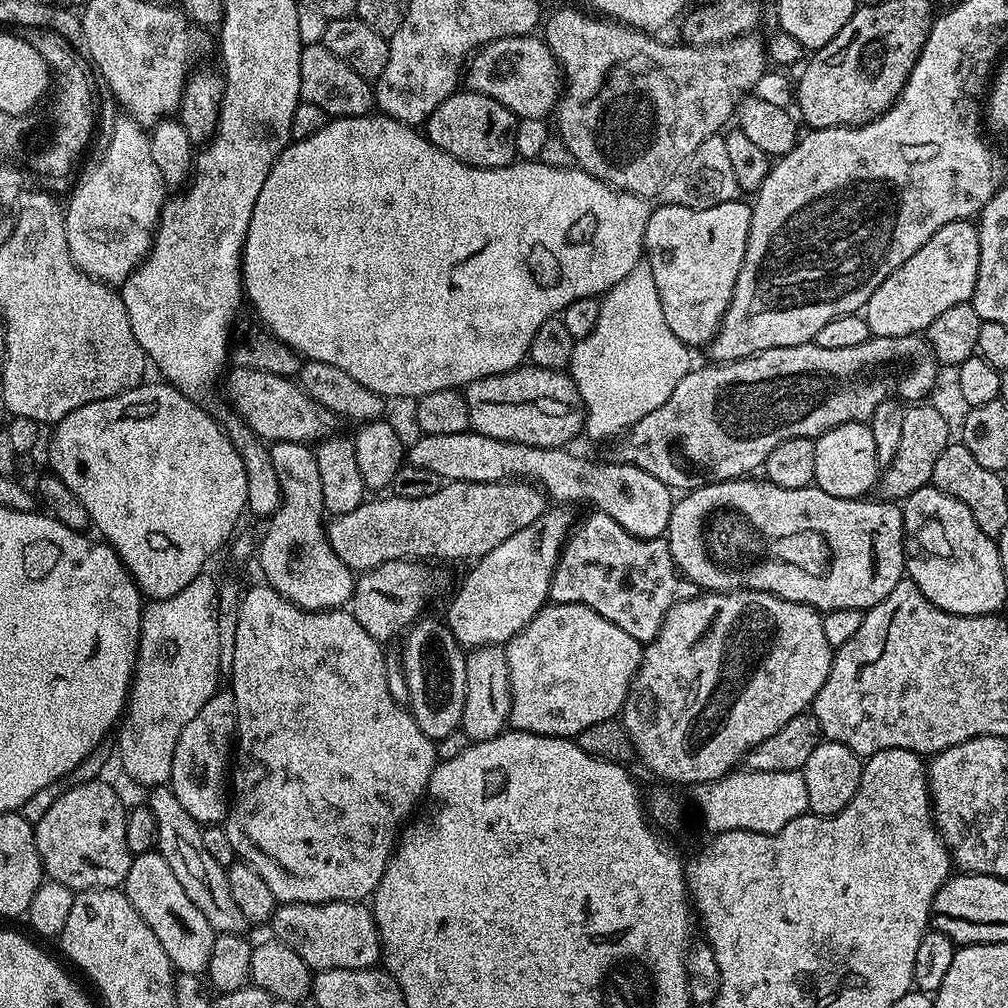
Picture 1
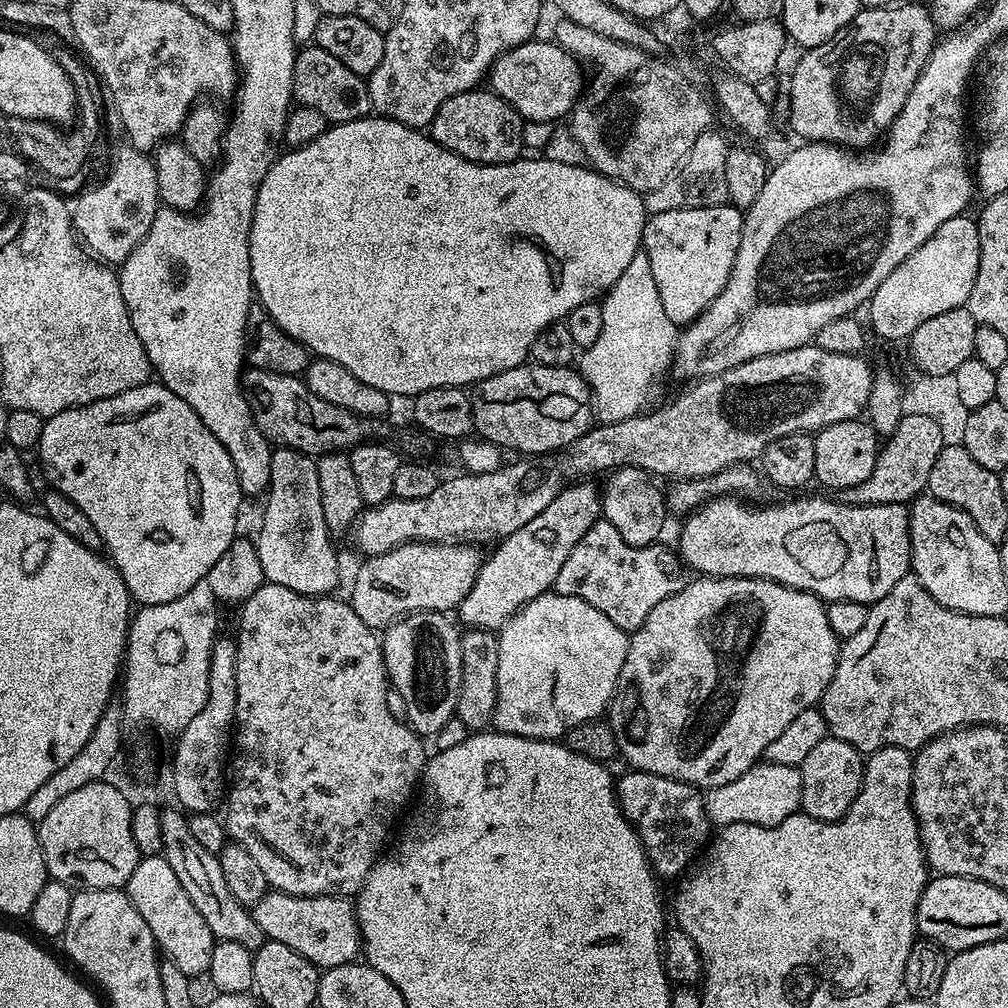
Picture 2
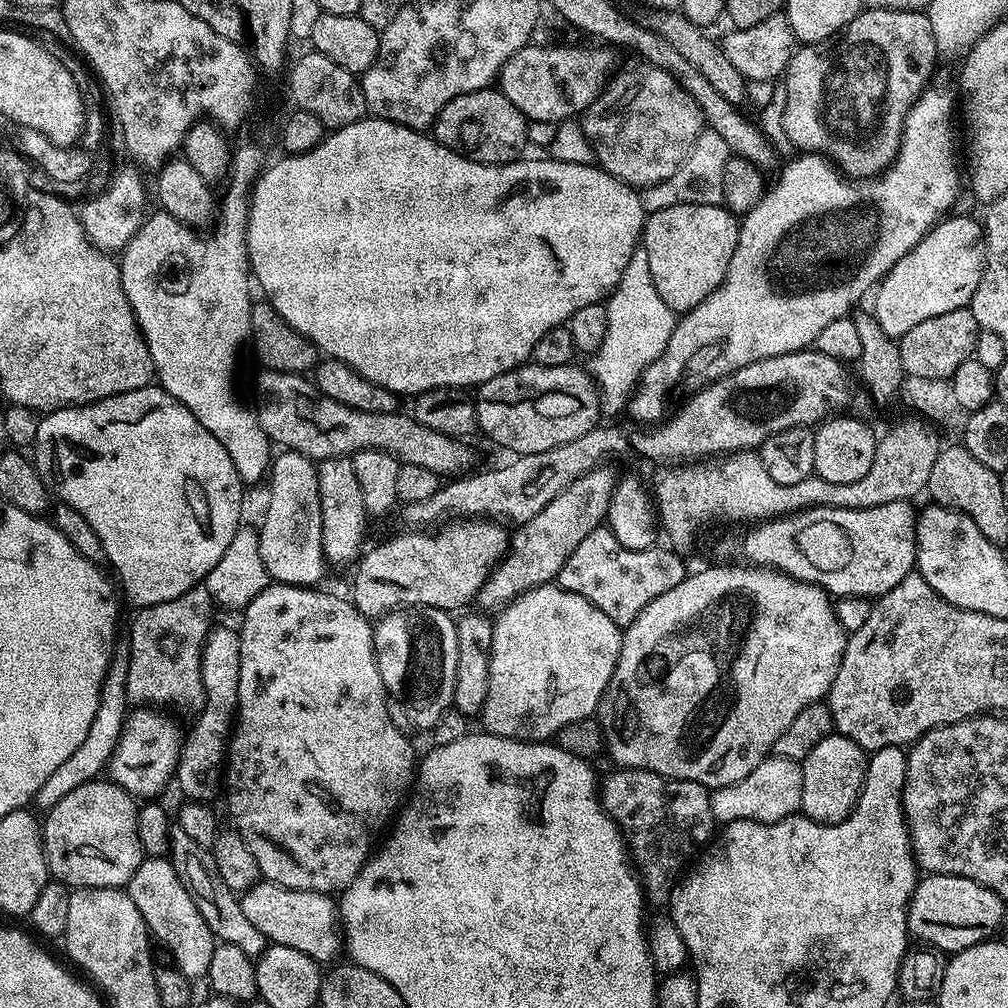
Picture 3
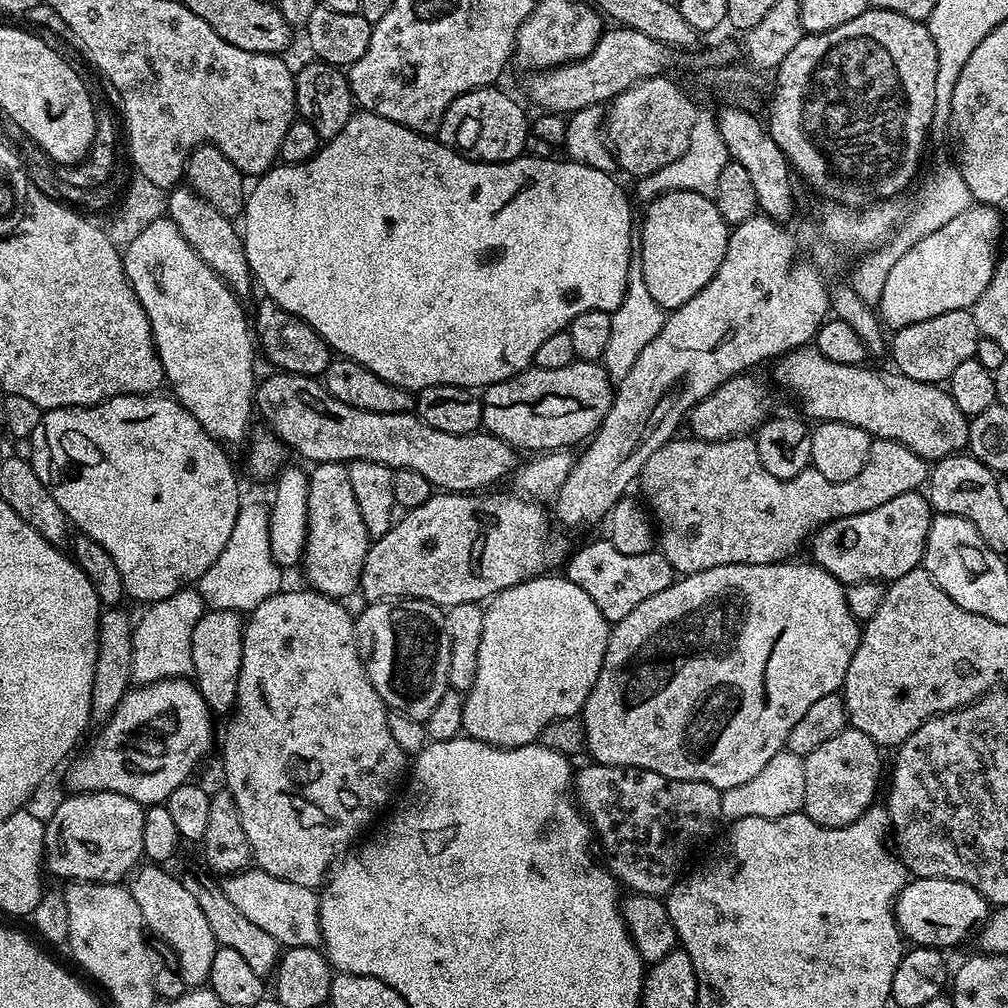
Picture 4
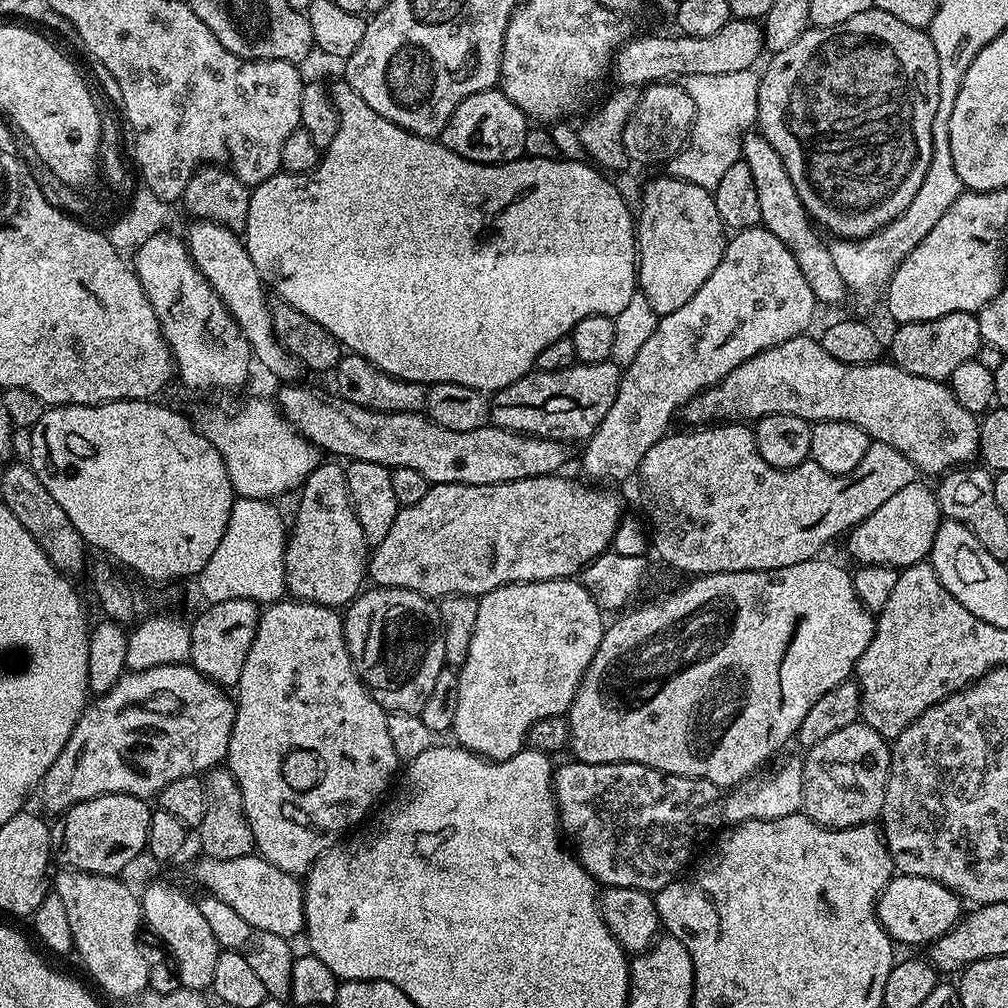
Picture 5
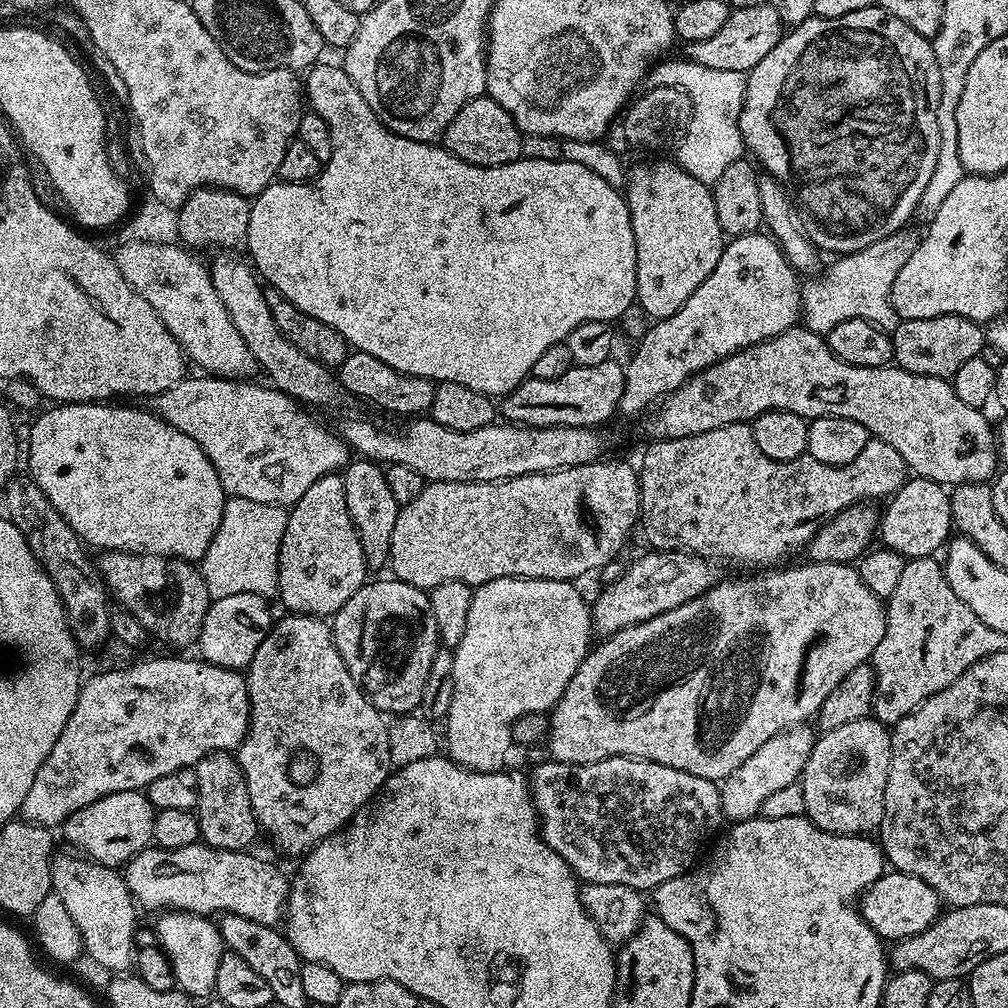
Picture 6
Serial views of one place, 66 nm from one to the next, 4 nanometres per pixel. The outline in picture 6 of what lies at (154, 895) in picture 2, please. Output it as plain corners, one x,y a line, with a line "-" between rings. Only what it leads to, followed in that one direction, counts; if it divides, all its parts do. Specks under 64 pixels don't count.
168,910
161,916
164,917
156,924
156,936
160,939
157,941
168,955
168,961
174,970
176,988
185,992
189,998
211,997
218,982
218,962
222,962
226,951
219,927
209,917
195,916
193,912

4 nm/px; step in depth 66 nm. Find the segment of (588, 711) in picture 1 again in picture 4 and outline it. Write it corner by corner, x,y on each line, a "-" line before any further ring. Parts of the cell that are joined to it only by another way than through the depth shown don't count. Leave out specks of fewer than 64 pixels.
564,574
533,576
530,580
523,580
520,584
497,592
491,600
487,601
484,609
484,620
481,646
478,647
477,673
474,674
473,684
464,697
463,735
470,736
473,740
492,744
495,748
521,748
527,744
537,743
542,730
546,726
550,726
550,722
561,720
567,716
579,717
583,713
586,698
604,665
604,655
606,654
610,631
610,622
604,617
602,610
598,610
598,606
594,606
590,594
584,593
579,586
574,586
574,582
570,582
567,575

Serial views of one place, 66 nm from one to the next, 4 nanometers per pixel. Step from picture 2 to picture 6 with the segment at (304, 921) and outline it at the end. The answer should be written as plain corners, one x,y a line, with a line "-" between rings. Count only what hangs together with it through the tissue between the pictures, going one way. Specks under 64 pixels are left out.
203,842
181,848
149,846
128,861
122,875
141,909
193,912
195,916
206,917
211,917
212,912
229,912
254,922
279,925
286,912
289,877
284,877
270,861
259,860
252,854
248,850
218,850

